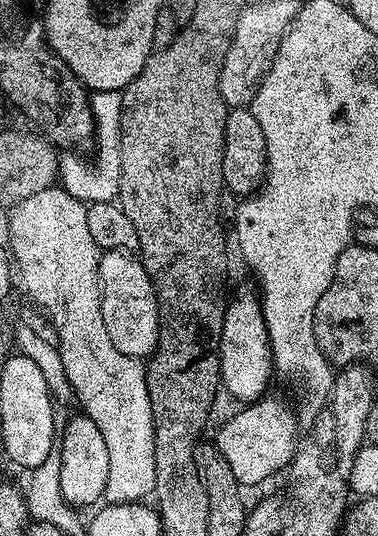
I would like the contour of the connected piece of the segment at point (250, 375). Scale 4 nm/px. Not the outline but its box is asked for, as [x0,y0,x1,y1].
[218,288,275,404]

